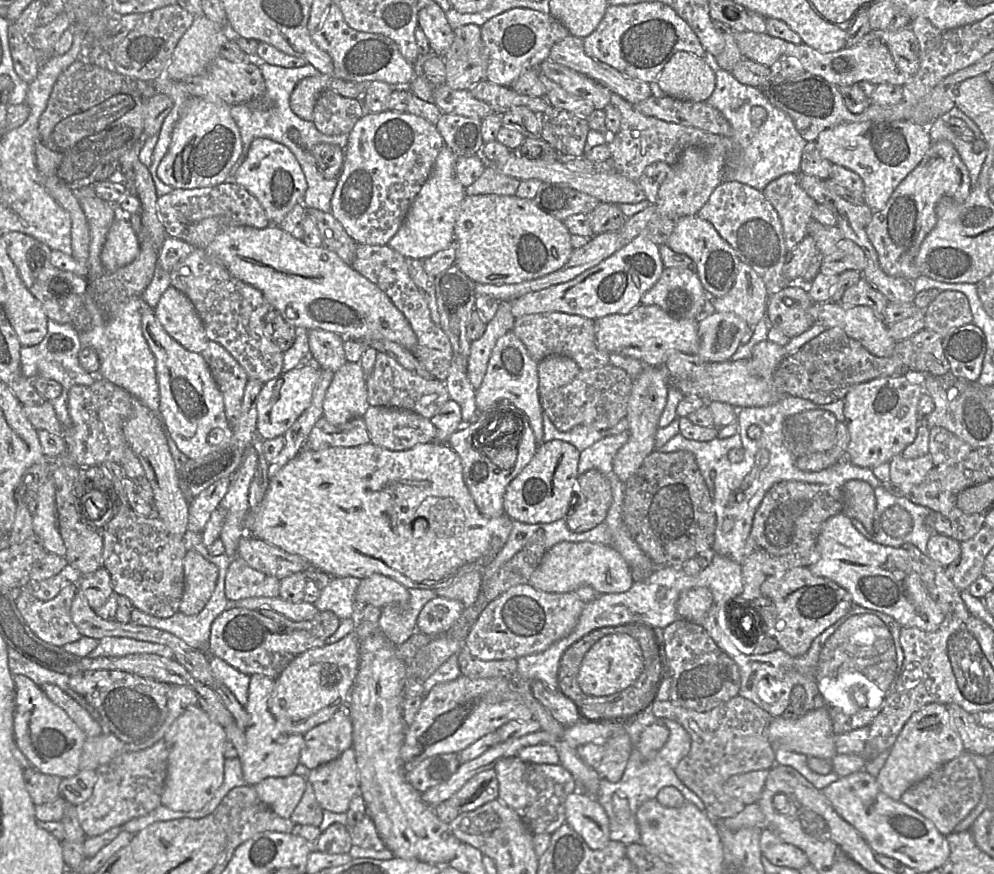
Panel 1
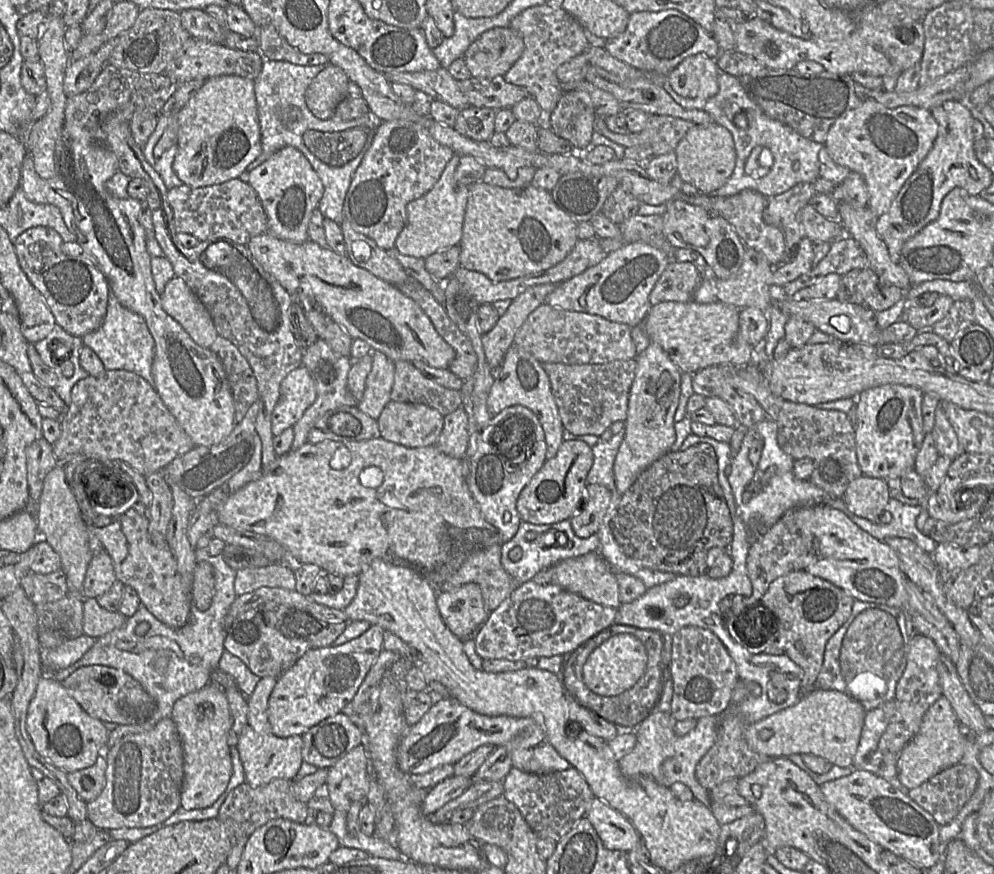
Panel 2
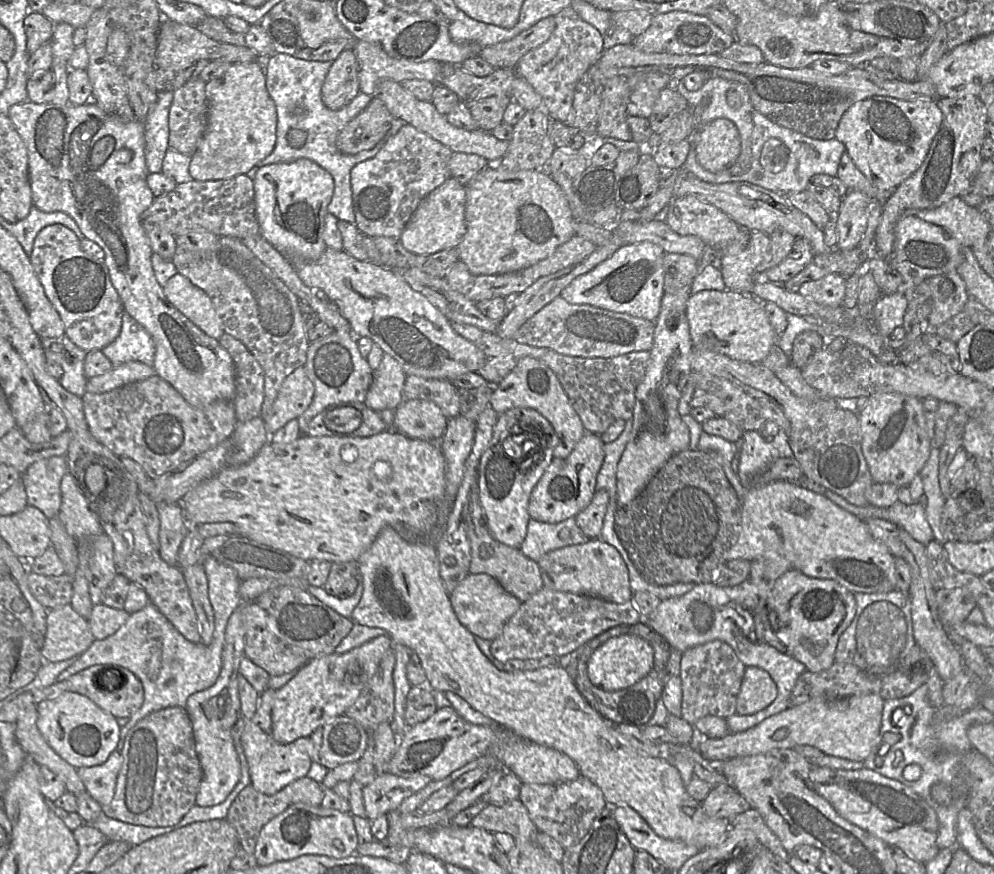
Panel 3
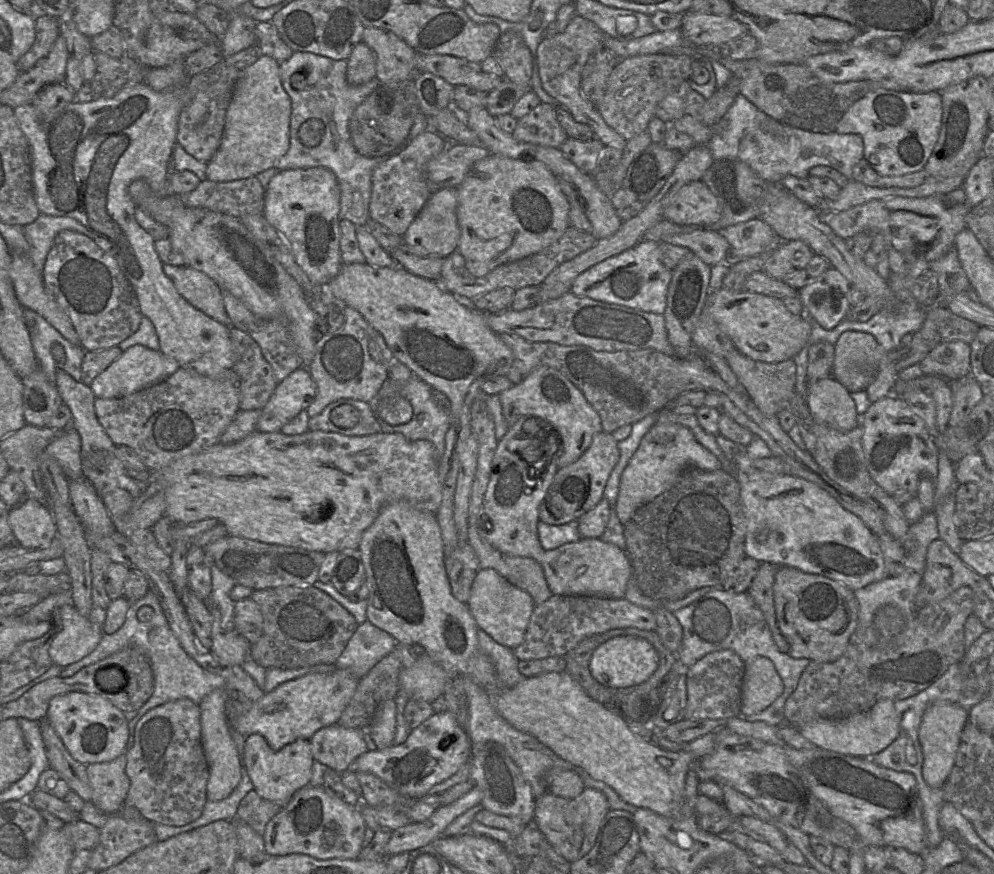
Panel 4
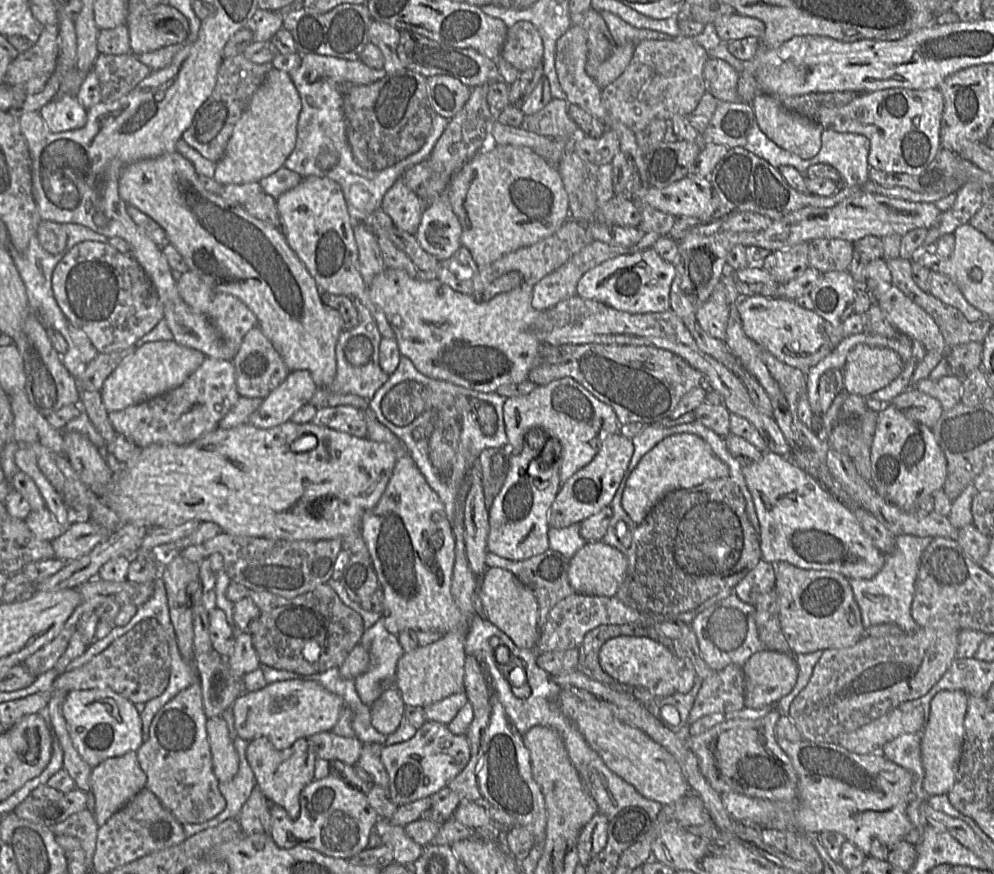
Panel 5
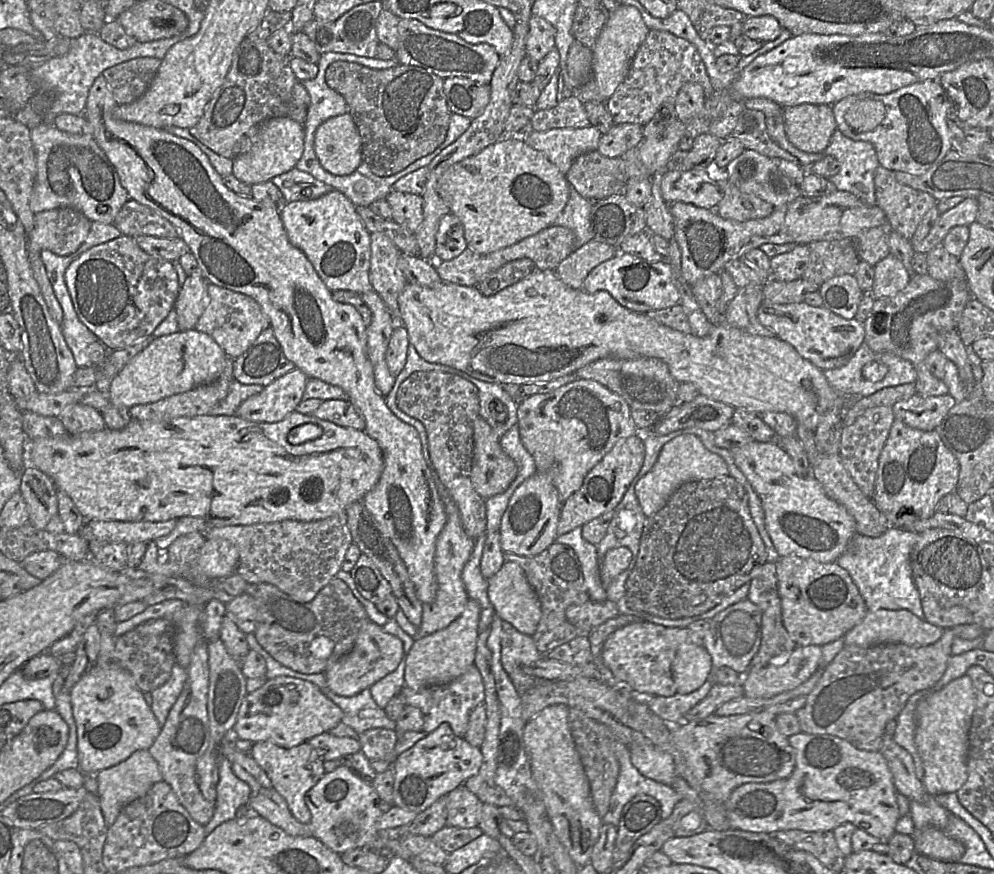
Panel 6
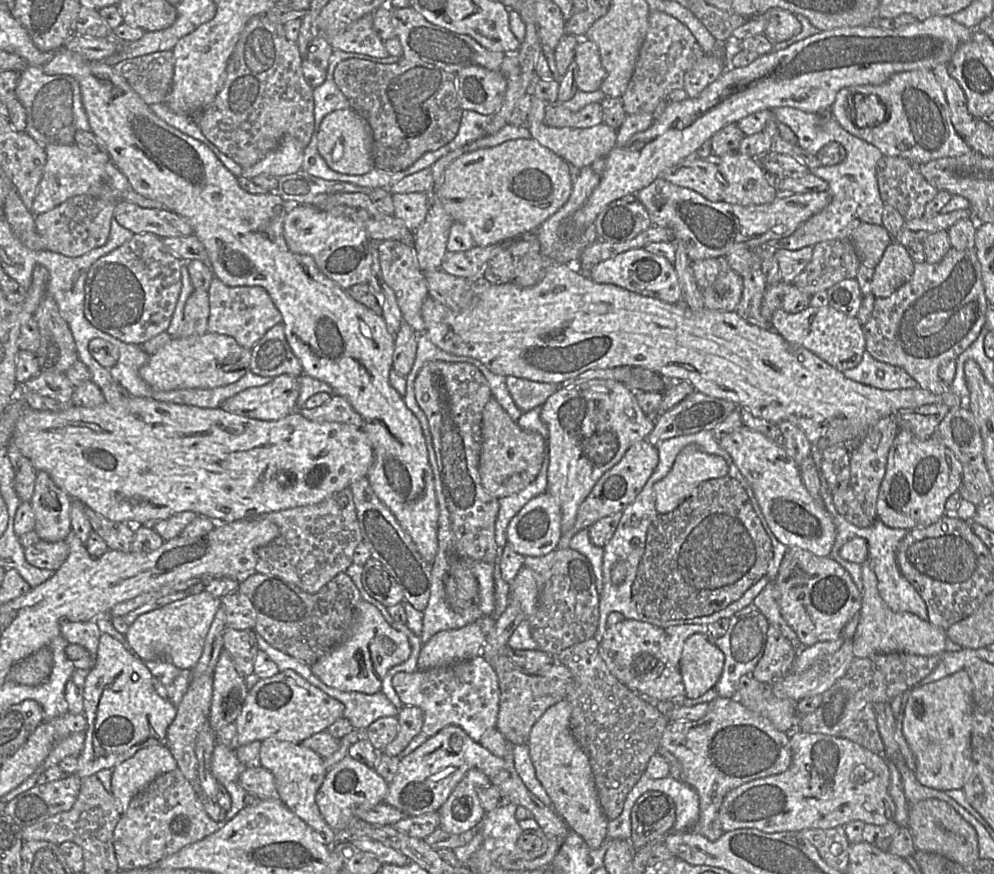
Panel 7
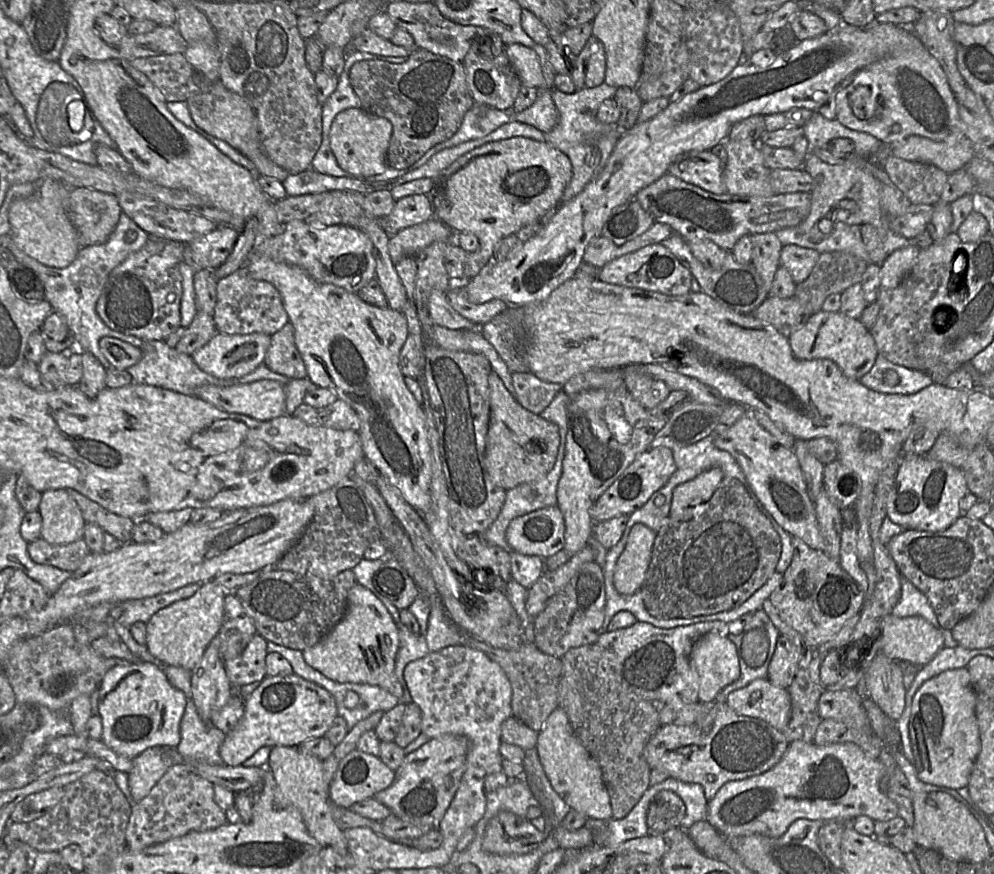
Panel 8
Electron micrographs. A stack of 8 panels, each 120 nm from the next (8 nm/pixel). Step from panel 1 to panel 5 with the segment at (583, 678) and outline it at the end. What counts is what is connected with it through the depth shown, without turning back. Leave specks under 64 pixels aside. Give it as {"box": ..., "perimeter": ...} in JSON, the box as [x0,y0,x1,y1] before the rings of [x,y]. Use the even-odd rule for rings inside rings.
{"box":[599,636,683,697],"perimeter":[[[618,636],[606,641],[599,651],[599,663],[603,670],[619,682],[643,687],[655,697],[667,697],[677,692],[679,672],[683,659],[664,645],[642,636]]]}

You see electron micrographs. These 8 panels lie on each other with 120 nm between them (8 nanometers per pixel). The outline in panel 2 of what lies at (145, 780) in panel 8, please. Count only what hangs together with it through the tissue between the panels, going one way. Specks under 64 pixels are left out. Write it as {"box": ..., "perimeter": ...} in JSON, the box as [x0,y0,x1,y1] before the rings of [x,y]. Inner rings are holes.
{"box":[68,755,106,803],"perimeter":[[[100,755],[92,766],[68,773],[69,783],[86,803],[95,800],[104,789],[106,768],[106,759]]]}

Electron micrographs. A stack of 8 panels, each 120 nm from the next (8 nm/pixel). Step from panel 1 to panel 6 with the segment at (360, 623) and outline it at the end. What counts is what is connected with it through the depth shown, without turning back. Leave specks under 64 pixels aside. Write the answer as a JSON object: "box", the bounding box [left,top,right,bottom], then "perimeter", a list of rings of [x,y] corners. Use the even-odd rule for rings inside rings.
{"box":[234,676,343,748],"perimeter":[[[278,676],[247,693],[234,725],[237,737],[252,743],[270,741],[282,748],[292,748],[310,738],[330,731],[339,724],[343,711],[313,683],[289,676]]]}

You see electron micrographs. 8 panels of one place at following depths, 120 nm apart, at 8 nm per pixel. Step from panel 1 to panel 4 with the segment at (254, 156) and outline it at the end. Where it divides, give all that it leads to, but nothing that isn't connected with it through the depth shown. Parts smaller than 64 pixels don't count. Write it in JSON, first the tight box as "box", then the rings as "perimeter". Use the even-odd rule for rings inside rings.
{"box":[263,167,343,285],"perimeter":[[[324,167],[279,170],[265,188],[263,215],[289,243],[296,263],[317,285],[326,285],[340,271],[343,264],[340,239],[340,186],[335,174]]]}

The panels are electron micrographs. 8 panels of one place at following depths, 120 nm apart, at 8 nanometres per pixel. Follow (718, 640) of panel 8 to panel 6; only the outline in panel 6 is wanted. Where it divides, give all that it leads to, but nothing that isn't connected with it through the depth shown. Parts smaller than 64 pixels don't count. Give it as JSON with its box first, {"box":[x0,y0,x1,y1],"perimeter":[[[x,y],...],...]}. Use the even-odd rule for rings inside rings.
{"box":[672,645,712,694],"perimeter":[[[683,645],[673,661],[672,673],[677,693],[689,694],[710,677],[712,659],[703,645]]]}

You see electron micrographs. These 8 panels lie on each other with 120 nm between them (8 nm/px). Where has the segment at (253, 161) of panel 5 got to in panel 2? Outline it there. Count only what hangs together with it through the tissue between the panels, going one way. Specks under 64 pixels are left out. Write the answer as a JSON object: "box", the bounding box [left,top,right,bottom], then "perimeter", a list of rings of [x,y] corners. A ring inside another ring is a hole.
{"box":[172,75,261,187],"perimeter":[[[236,75],[213,77],[178,111],[178,150],[172,168],[184,185],[206,187],[238,178],[261,154],[254,86],[254,80]]]}

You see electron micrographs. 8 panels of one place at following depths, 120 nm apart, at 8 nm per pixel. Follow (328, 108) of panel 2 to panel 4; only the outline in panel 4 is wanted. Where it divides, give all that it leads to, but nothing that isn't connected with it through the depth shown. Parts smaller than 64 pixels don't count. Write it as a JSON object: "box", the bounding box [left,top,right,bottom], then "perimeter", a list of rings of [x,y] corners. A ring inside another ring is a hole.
{"box":[346,42,376,85],"perimeter":[[[364,42],[356,44],[347,59],[346,80],[350,85],[361,85],[375,78],[376,58]]]}

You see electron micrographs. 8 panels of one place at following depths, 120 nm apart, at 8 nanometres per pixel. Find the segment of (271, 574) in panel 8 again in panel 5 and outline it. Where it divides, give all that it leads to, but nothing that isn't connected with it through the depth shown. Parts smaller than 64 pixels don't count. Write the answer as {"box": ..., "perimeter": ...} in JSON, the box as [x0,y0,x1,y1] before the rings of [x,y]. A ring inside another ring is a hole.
{"box":[247,583,365,675],"perimeter":[[[327,583],[295,598],[252,589],[247,596],[260,611],[257,628],[251,634],[260,664],[277,670],[310,675],[339,668],[365,630],[361,615],[346,606]]]}

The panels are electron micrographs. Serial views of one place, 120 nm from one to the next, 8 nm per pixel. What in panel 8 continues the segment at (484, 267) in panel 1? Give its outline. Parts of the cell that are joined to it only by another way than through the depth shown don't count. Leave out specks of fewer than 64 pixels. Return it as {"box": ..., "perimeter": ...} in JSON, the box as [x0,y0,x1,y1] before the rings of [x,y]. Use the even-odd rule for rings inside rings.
{"box":[430,137,571,267],"perimeter":[[[512,137],[484,144],[460,156],[434,179],[430,199],[435,218],[455,233],[469,232],[478,238],[479,249],[476,252],[479,252],[484,267],[493,260],[495,249],[503,238],[539,221],[560,201],[571,178],[570,159],[547,141]]]}

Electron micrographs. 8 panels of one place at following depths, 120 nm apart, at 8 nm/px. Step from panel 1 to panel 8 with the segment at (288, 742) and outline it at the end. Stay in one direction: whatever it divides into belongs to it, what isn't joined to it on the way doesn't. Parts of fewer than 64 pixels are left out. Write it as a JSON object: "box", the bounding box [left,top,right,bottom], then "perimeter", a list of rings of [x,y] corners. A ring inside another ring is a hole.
{"box":[266,746,347,854],"perimeter":[[[275,746],[271,748],[266,768],[272,772],[277,784],[275,808],[281,810],[290,805],[296,806],[309,834],[322,847],[333,847],[341,854],[347,854],[344,831],[337,826],[330,813],[329,783],[324,779],[323,761],[295,746]]]}

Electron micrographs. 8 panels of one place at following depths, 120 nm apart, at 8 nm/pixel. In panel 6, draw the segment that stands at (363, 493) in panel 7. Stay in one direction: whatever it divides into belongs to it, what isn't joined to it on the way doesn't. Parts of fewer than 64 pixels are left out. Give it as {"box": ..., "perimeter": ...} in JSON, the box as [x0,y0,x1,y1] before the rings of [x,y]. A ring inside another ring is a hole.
{"box":[346,500,423,628],"perimeter":[[[363,500],[351,503],[346,508],[346,513],[347,526],[351,532],[353,543],[380,570],[383,577],[391,585],[392,595],[396,598],[400,609],[405,613],[408,620],[419,628],[422,619],[423,603],[417,598],[415,586],[409,577],[407,567],[400,557],[397,548],[365,508]]]}

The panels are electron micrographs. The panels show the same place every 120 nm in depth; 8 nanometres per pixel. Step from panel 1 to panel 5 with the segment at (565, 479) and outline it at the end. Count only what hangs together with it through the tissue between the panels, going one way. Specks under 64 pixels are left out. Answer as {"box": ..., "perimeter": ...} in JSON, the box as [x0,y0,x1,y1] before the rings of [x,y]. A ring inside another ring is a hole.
{"box":[548,433,634,528],"perimeter":[[[619,433],[609,435],[593,460],[577,471],[564,484],[548,512],[550,527],[566,528],[573,524],[581,524],[588,517],[610,506],[617,489],[625,475],[634,452],[632,440]]]}

